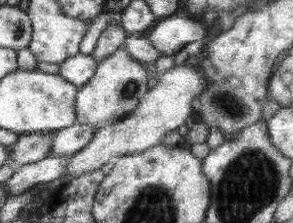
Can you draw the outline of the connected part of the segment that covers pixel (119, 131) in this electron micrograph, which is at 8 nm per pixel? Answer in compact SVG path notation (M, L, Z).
M197 65L174 66L158 76L156 86L142 96L130 114L116 123L97 129L90 143L69 159L65 167L66 179L72 180L85 173L96 171L119 156L142 153L158 145L168 131L174 131L186 123L188 117L192 117L194 112L192 100L204 91L206 82Z

